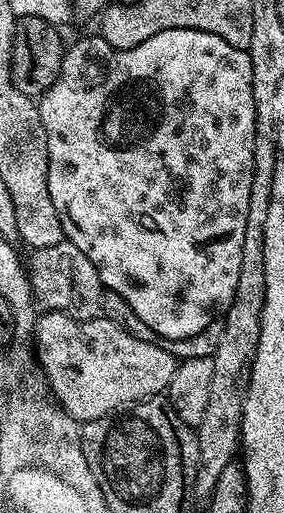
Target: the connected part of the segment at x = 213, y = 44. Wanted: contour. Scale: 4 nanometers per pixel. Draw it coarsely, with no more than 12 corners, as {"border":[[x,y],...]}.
{"border":[[67,48],[63,238],[155,338],[236,295],[249,52]]}

